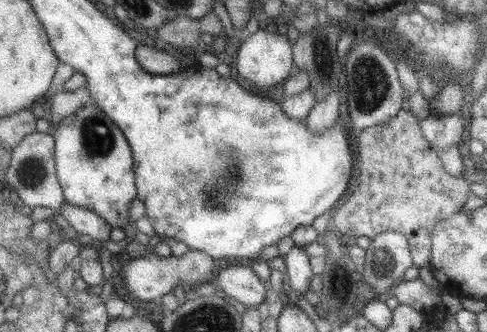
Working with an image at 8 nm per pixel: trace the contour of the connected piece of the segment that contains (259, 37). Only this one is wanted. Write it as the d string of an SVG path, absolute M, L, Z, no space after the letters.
M260 26L253 34L246 35L245 40L236 52L233 75L243 84L251 82L255 88L269 88L275 83L283 82L294 71L292 45L289 45L285 34L270 33Z

